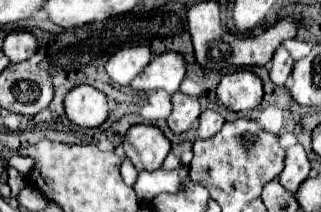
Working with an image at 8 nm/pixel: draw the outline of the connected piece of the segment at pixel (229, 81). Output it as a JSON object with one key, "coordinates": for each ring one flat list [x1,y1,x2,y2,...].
{"coordinates":[[237,69,233,73,223,75,215,93,217,93,217,99,229,111,241,113,241,111,251,111,261,103,263,85,255,73,247,69]]}

